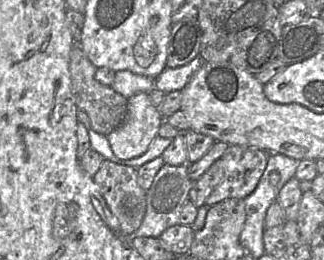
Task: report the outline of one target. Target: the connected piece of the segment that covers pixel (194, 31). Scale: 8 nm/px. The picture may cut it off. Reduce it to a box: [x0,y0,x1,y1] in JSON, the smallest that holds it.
[166,16,201,68]

